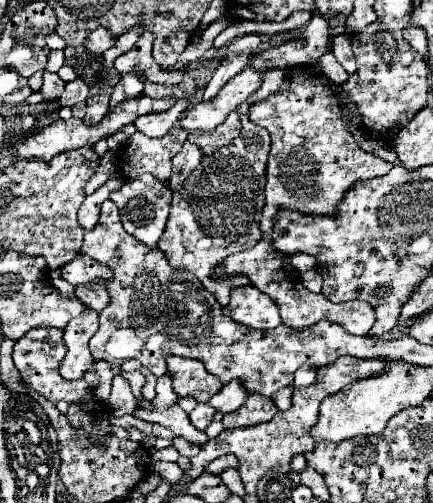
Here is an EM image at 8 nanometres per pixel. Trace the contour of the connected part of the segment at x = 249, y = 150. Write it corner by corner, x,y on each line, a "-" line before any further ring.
279,68
269,70
269,74
263,76
263,82
261,82
259,90
253,92
241,104
241,108
239,108
239,112
241,112
241,124
243,124
241,134
229,146
223,146
221,150
215,150
209,156
203,156
201,164
183,182
183,186
179,190
173,190
171,214
169,214
165,232
159,238
159,248
165,252
165,256
171,262
171,266
193,272
201,280
201,284
215,296
215,300
221,306
227,306
229,304
229,292
231,292
231,288
245,286
245,284
249,284
249,280
245,276
241,276
241,274
237,274
233,278
223,278
223,280
213,278
215,276
215,268
229,254
235,254
239,250
253,248
261,240
259,222
261,222
261,212
263,212
263,206
265,206
265,168
267,168
267,156
269,156
269,132
249,120
249,116
247,116
249,102
257,102
257,100
263,100
269,94
273,94
279,88
281,78
283,78
283,70
279,70

